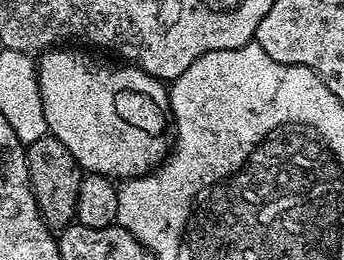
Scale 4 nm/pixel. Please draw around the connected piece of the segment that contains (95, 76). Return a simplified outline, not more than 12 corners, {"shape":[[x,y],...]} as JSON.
{"shape":[[86,48],[38,58],[47,132],[87,173],[150,174],[169,89]]}

